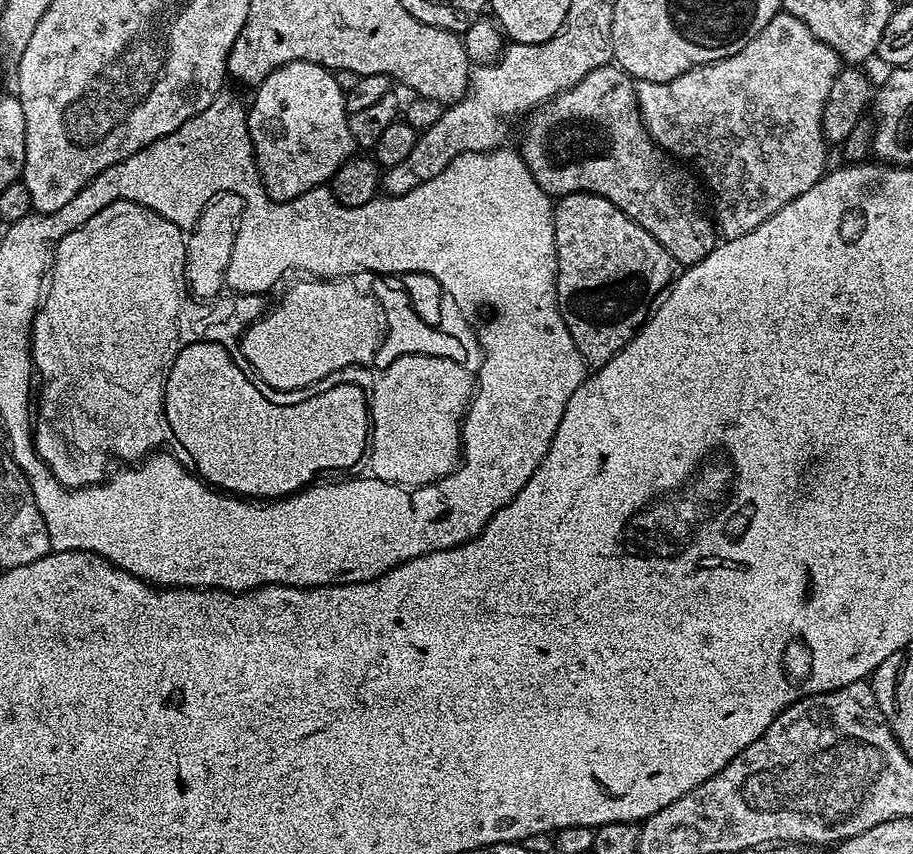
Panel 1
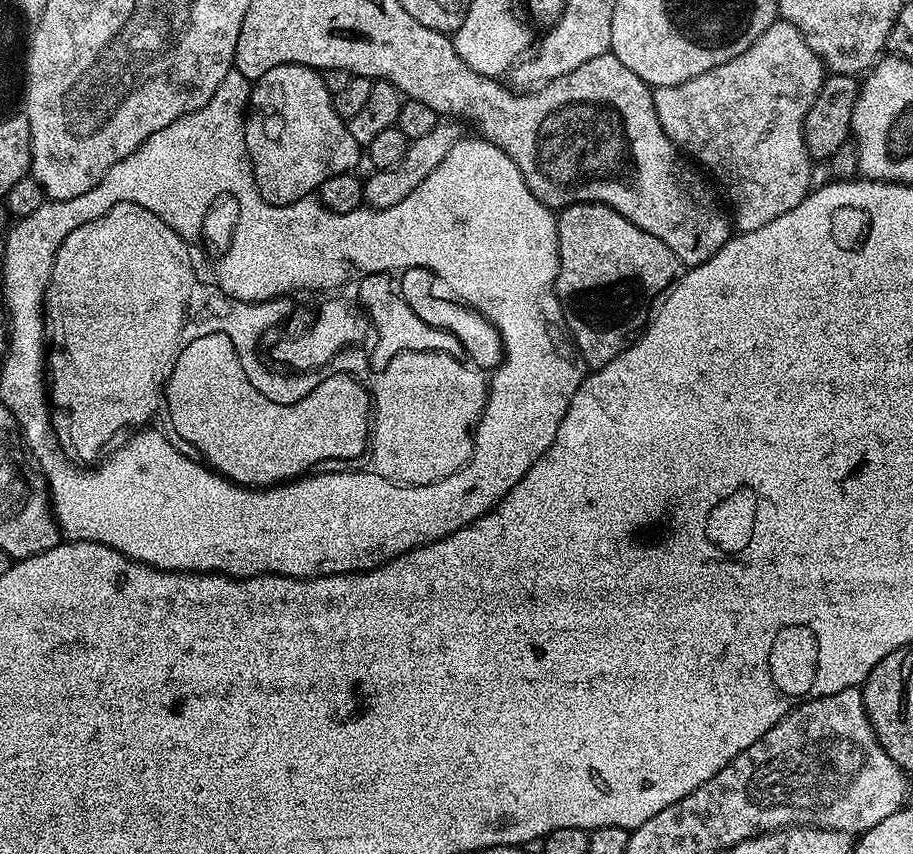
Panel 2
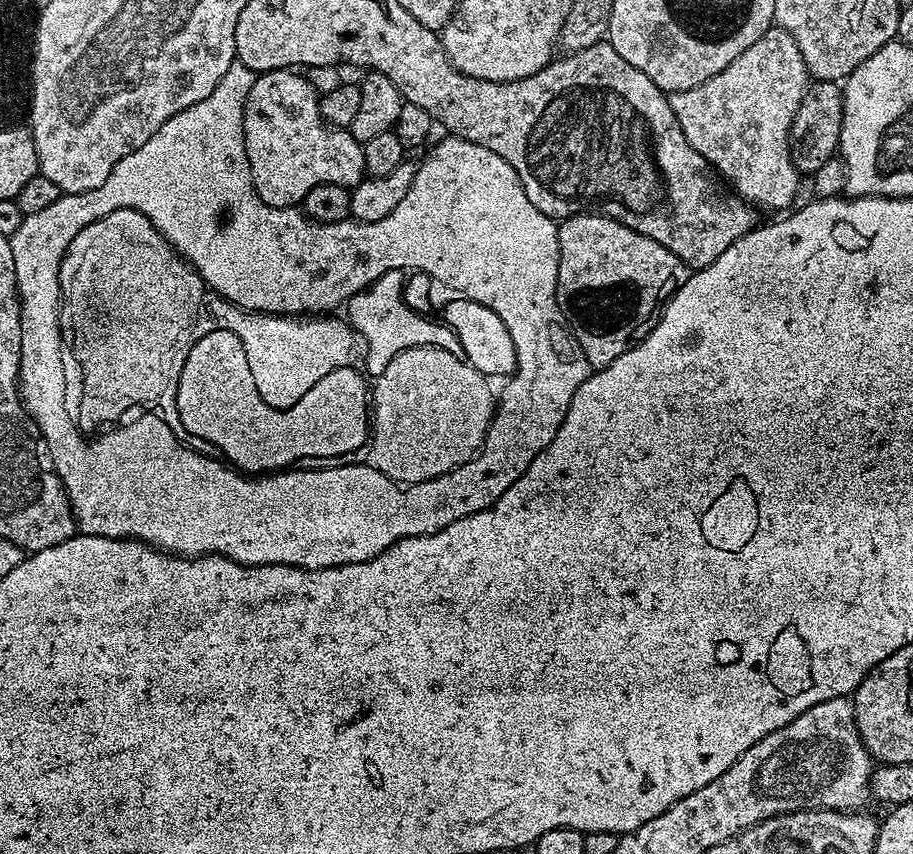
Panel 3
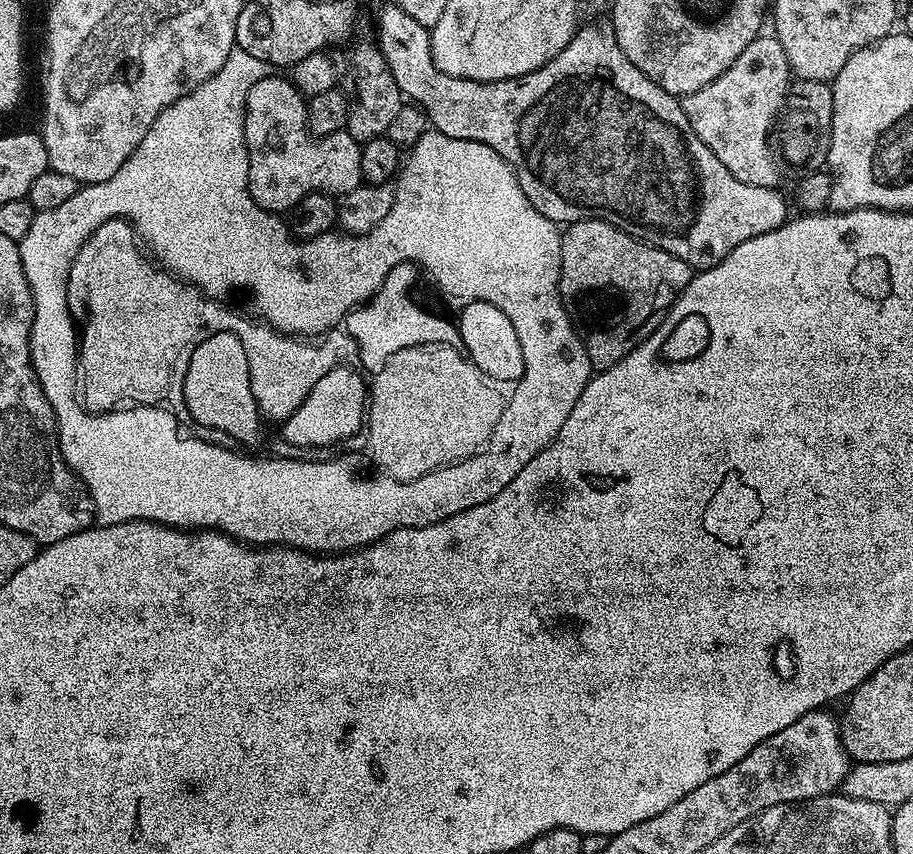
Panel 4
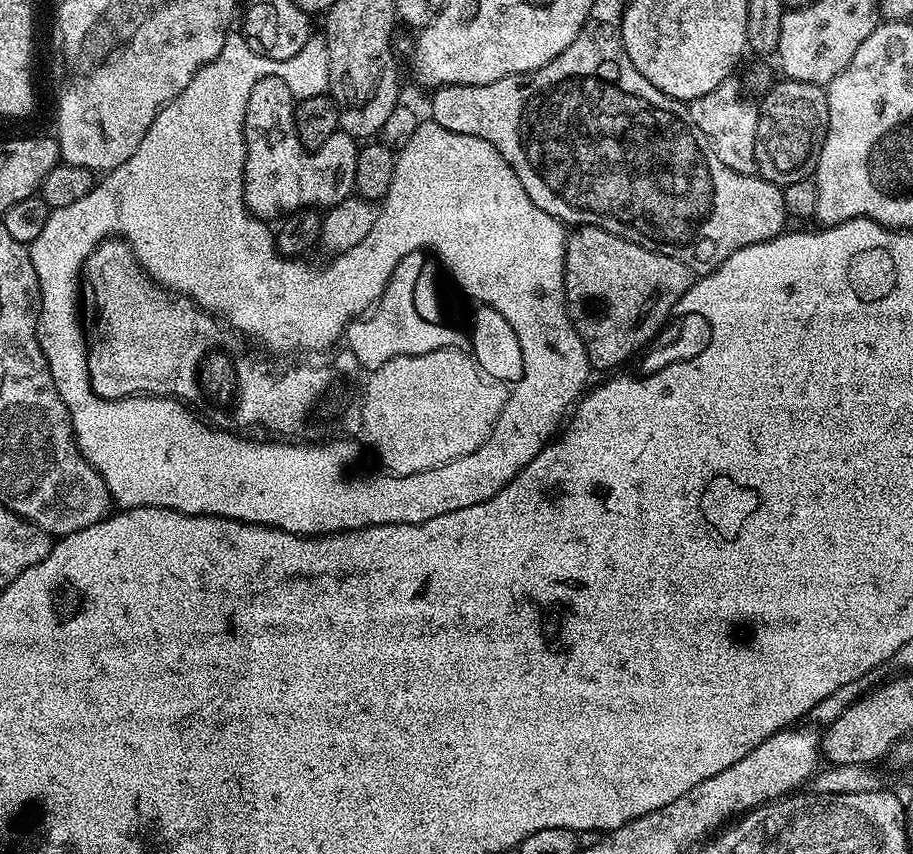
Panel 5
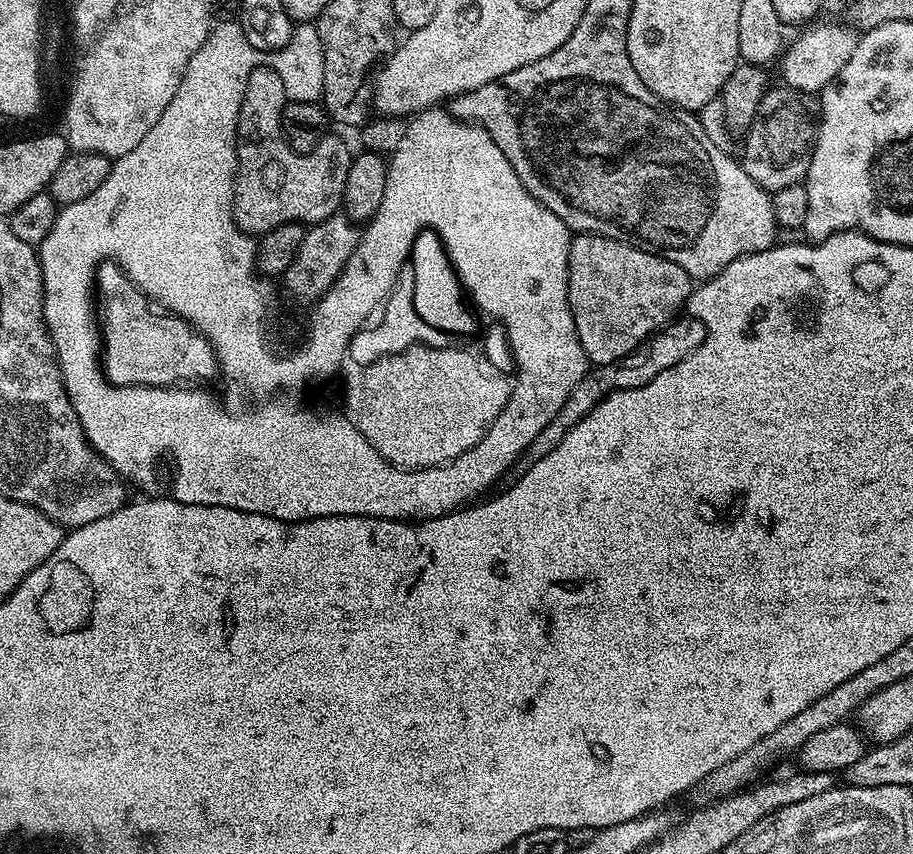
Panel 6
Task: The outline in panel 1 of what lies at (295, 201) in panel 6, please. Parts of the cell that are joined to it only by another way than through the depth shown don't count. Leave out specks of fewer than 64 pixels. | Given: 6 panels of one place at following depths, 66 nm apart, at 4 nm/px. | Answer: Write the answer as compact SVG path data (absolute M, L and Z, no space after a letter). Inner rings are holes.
M295 60L270 73L255 89L255 92L256 97L253 98L252 104L250 100L250 107L248 108L248 133L252 139L252 153L256 155L256 169L260 171L260 181L271 200L286 202L287 200L298 198L310 190L327 185L329 181L331 181L332 175L335 174L347 160L353 159L356 143L350 134L350 126L348 125L350 113L346 110L346 102L344 101L345 93L342 87L336 83L335 71L333 71L333 69L323 68L322 65L315 64L314 62Z

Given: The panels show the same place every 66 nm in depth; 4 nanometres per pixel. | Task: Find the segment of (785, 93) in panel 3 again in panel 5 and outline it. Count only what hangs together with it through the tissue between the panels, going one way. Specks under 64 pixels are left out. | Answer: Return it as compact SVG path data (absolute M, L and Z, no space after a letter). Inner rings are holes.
M732 78L722 82L714 90L710 90L710 94L702 94L702 98L691 101L686 111L693 126L706 138L710 150L718 154L722 166L730 166L730 170L735 172L752 174L756 172L754 134L758 130L760 109L755 103L751 104L747 100L749 97L742 91L737 81L736 84Z

